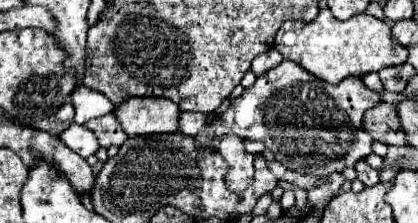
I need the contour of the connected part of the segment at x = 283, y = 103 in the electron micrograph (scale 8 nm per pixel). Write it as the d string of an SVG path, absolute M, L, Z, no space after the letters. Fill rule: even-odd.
M283 60L277 68L259 76L251 88L245 88L243 94L217 116L213 126L203 126L195 134L195 142L199 148L215 150L213 142L223 138L223 134L235 134L241 140L259 140L289 170L325 176L343 172L347 166L355 166L371 154L373 138L363 130L361 118L365 110L379 102L379 92L369 90L361 78L349 76L333 86L319 82L319 78L295 62Z

